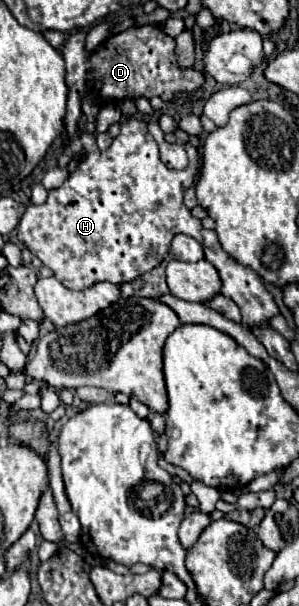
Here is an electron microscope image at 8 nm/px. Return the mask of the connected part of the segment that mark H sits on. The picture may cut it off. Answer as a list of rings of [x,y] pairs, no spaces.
[[[125,118],[119,136],[107,150],[97,148],[91,132],[77,134],[59,156],[57,166],[65,168],[79,150],[87,152],[85,160],[59,188],[49,190],[47,202],[27,206],[19,222],[17,238],[53,270],[61,284],[83,290],[105,280],[121,286],[153,270],[169,256],[173,236],[185,232],[203,246],[205,258],[217,268],[223,282],[221,294],[239,306],[243,324],[267,324],[279,308],[261,276],[233,260],[221,248],[215,230],[205,230],[201,220],[183,204],[185,190],[195,186],[199,174],[199,152],[189,142],[181,142],[181,146],[189,156],[189,166],[177,172],[159,160],[157,142],[149,134],[143,118]]]

